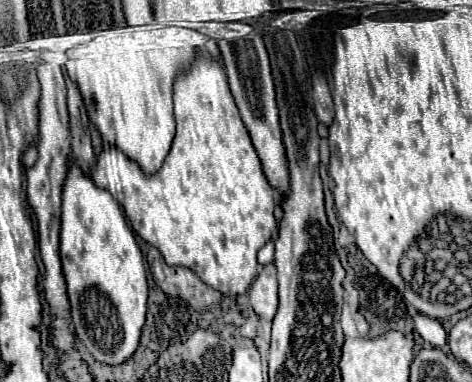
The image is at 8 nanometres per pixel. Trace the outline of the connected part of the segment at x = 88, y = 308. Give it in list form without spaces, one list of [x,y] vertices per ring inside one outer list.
[[[77,167],[67,173],[61,203],[61,261],[77,339],[105,365],[131,359],[147,317],[147,273],[143,255],[121,205]]]

